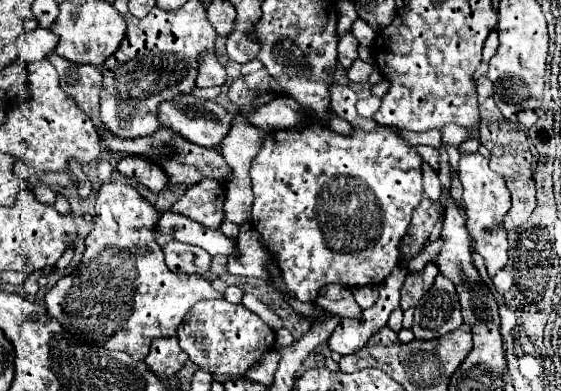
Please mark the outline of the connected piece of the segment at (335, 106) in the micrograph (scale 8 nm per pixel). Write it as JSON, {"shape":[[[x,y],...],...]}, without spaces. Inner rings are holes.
{"shape":[[[332,83],[328,87],[328,93],[330,93],[330,111],[336,115],[336,117],[342,117],[346,119],[352,127],[356,129],[364,129],[364,131],[374,131],[376,127],[384,127],[380,123],[374,123],[372,119],[364,119],[360,115],[356,115],[356,93],[348,87],[348,85],[338,85],[338,83]]]}

